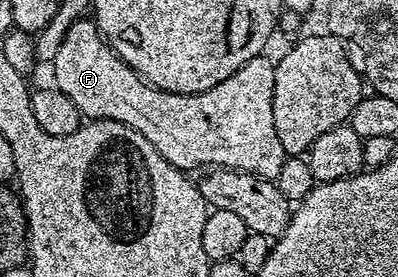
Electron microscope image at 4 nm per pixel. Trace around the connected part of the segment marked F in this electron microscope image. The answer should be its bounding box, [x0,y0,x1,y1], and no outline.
[50,20,286,180]

